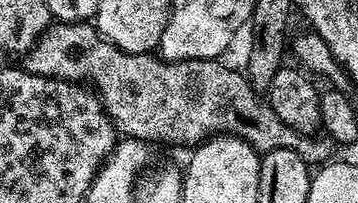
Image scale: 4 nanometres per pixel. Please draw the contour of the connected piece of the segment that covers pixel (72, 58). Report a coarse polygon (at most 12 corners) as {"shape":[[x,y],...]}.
{"shape":[[89,20],[42,32],[29,73],[85,83],[115,130],[335,156],[241,68],[125,53]]}

